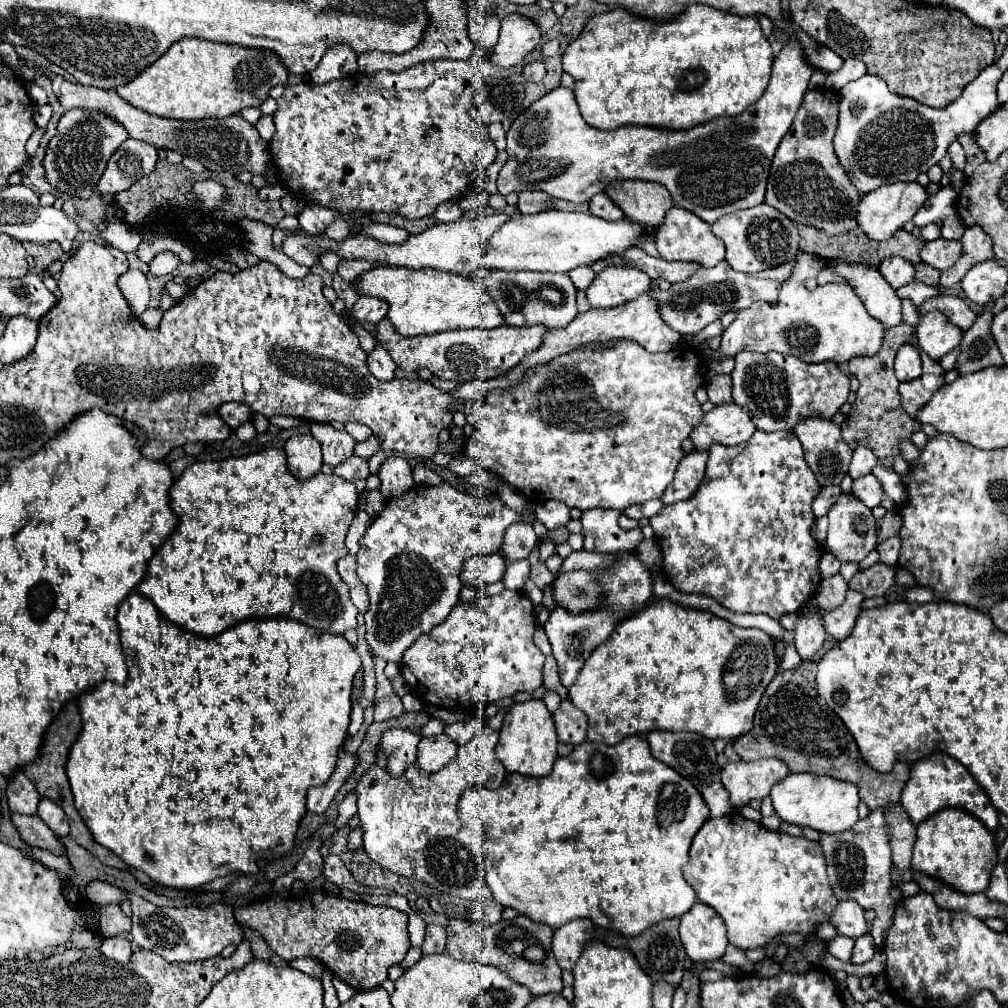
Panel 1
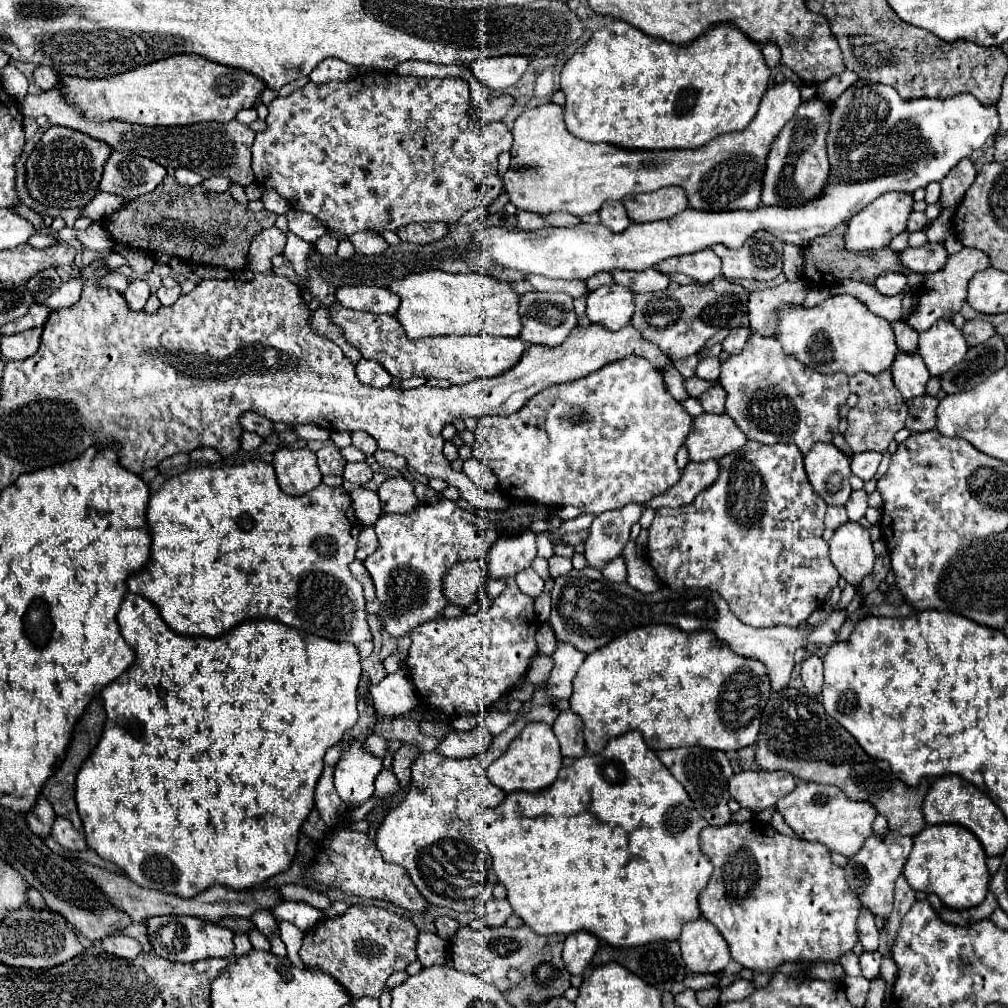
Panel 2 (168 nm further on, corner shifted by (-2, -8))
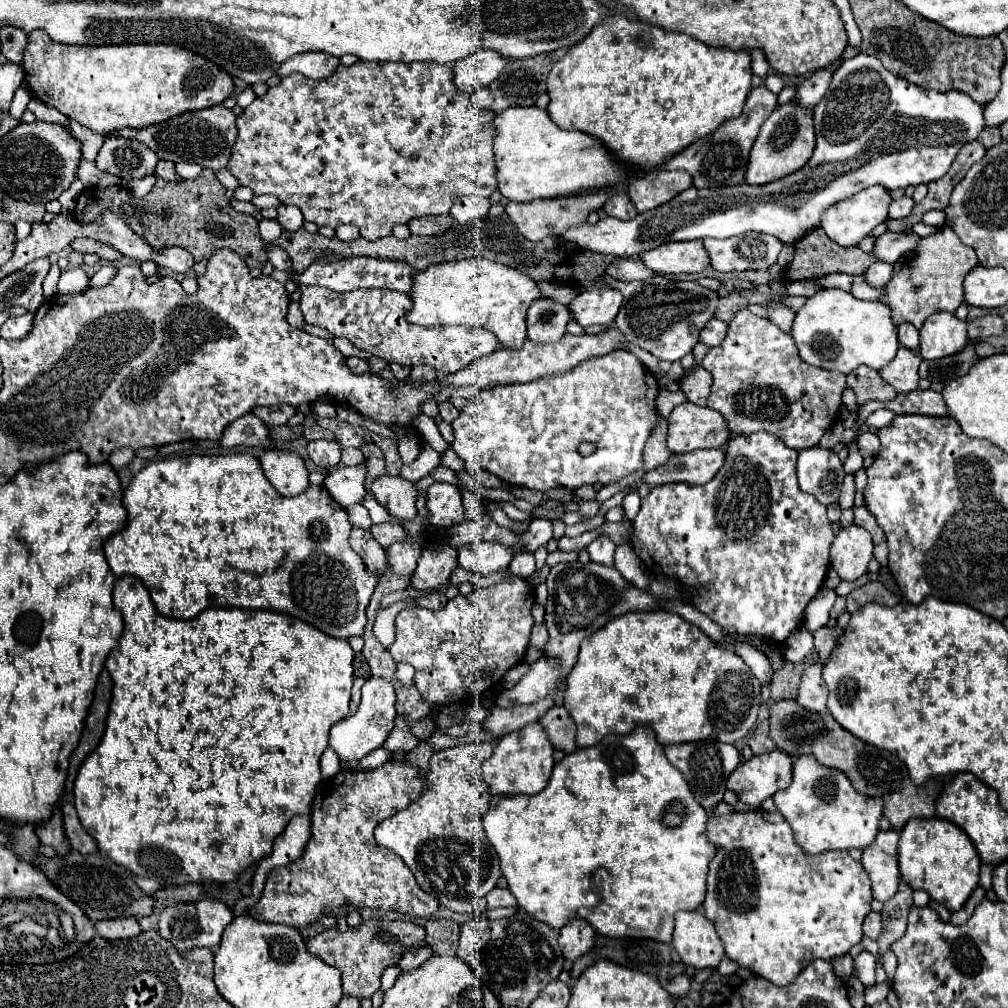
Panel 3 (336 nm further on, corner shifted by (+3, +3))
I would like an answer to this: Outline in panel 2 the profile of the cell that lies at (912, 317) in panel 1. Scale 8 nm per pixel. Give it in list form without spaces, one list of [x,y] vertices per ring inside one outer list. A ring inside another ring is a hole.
[[[922,395],[916,399],[906,401],[908,405],[908,417],[906,417],[906,427],[914,433],[918,431],[930,431],[936,425],[936,407],[938,399],[932,395]]]

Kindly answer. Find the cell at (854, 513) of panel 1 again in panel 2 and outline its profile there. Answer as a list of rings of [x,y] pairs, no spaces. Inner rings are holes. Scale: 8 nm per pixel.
[[[852,521],[840,525],[830,539],[830,559],[848,583],[858,585],[872,571],[876,559],[868,529]]]

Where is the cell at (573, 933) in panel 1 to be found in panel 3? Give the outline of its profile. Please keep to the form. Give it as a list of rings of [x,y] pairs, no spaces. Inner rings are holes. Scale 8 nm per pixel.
[[[575,918],[573,922],[569,922],[561,928],[559,946],[567,960],[575,960],[575,958],[583,956],[585,952],[589,952],[593,948],[593,944],[595,944],[595,930],[593,930],[593,926],[589,926],[589,922]]]

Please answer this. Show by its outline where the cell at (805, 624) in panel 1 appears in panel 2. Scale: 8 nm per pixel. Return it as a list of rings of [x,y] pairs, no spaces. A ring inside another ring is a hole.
[[[810,655],[802,661],[800,675],[802,675],[806,689],[812,695],[818,695],[822,691],[822,659],[818,655]]]

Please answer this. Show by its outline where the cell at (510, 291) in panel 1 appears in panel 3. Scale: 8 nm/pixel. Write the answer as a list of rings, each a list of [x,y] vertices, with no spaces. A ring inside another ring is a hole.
[[[549,298],[535,300],[527,314],[527,336],[537,344],[553,344],[559,342],[563,334],[567,334],[569,308],[557,304]]]

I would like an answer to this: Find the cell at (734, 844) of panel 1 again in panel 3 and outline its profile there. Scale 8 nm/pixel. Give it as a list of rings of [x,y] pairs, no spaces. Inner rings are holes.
[[[753,810],[753,812],[731,812],[725,816],[711,816],[707,822],[707,838],[709,842],[715,844],[717,854],[709,864],[709,874],[707,874],[707,896],[703,902],[703,914],[715,924],[715,930],[725,946],[725,956],[729,956],[733,962],[737,962],[741,968],[751,970],[755,976],[761,976],[769,982],[773,982],[775,986],[789,986],[797,974],[801,974],[801,970],[805,970],[805,966],[813,960],[833,960],[839,956],[845,956],[851,946],[855,946],[857,942],[861,942],[863,938],[863,920],[865,916],[871,912],[871,882],[869,882],[869,874],[865,874],[865,868],[861,866],[861,862],[853,860],[849,856],[849,852],[823,852],[823,854],[805,854],[799,844],[793,840],[793,832],[791,826],[787,824],[787,820],[779,814],[779,812],[765,812],[765,810]]]

